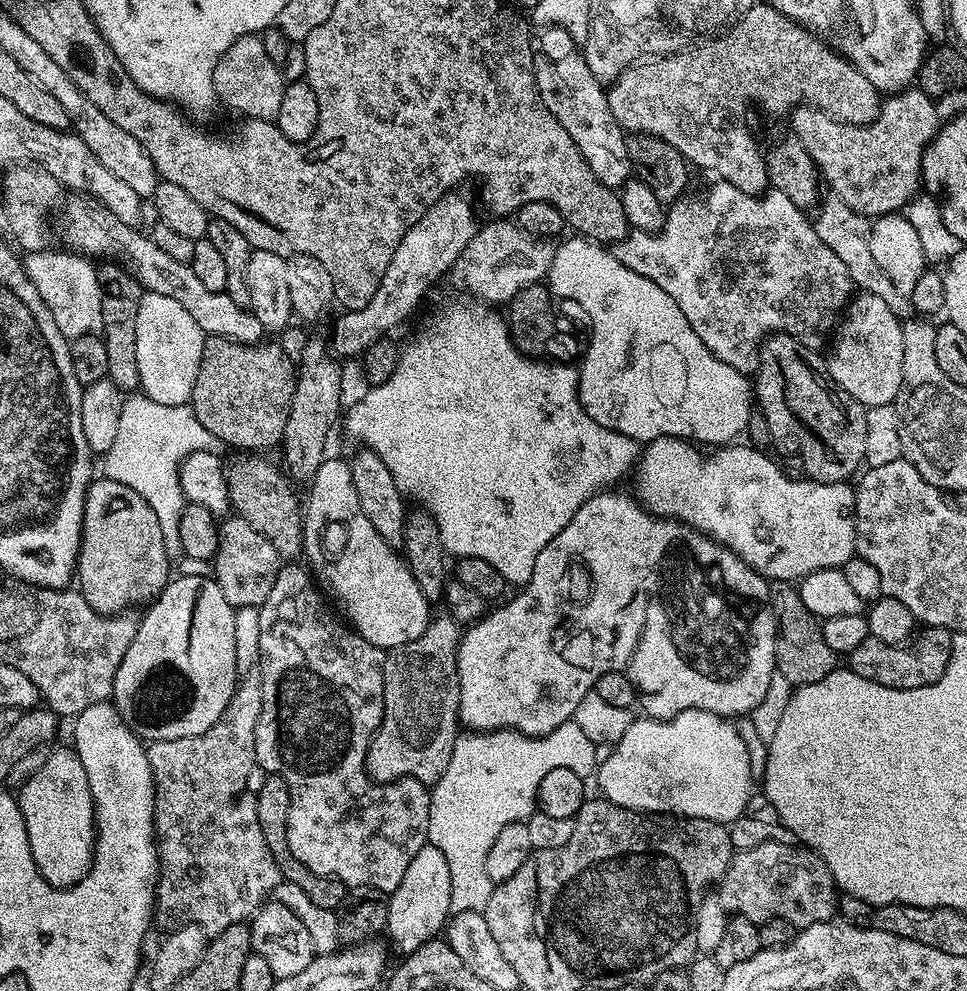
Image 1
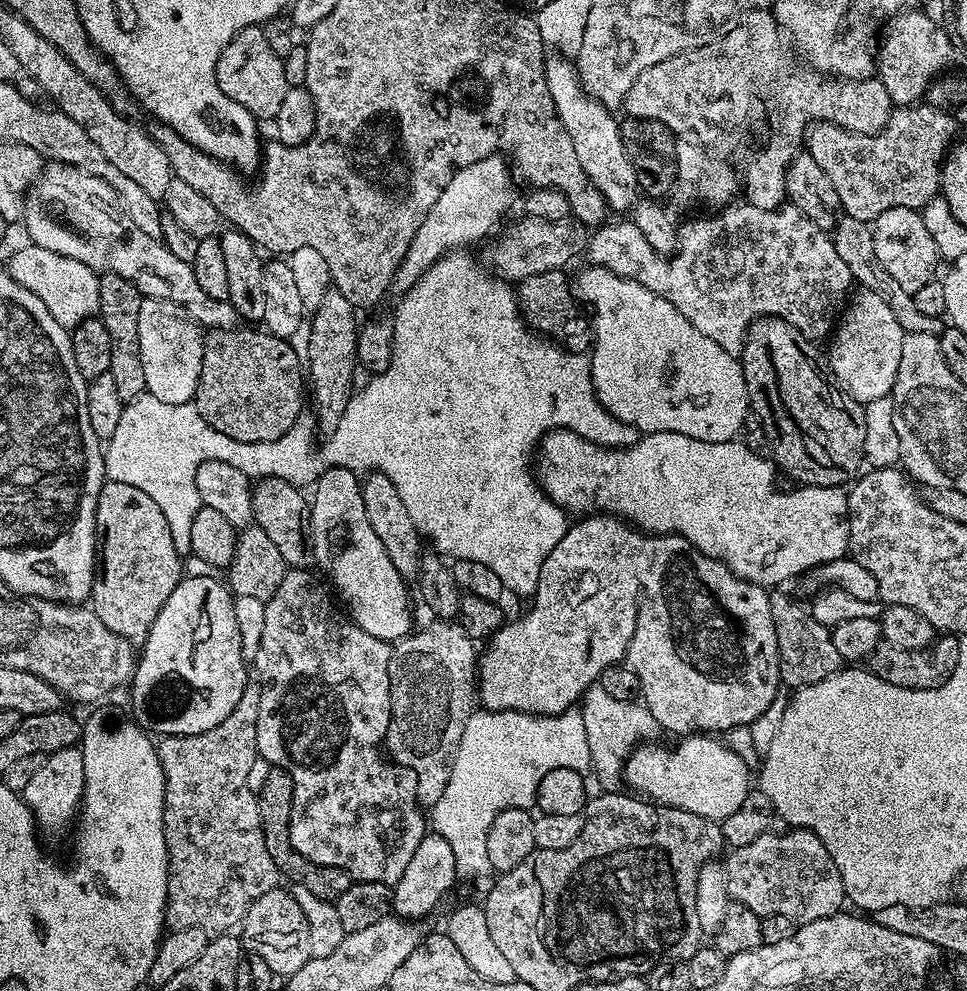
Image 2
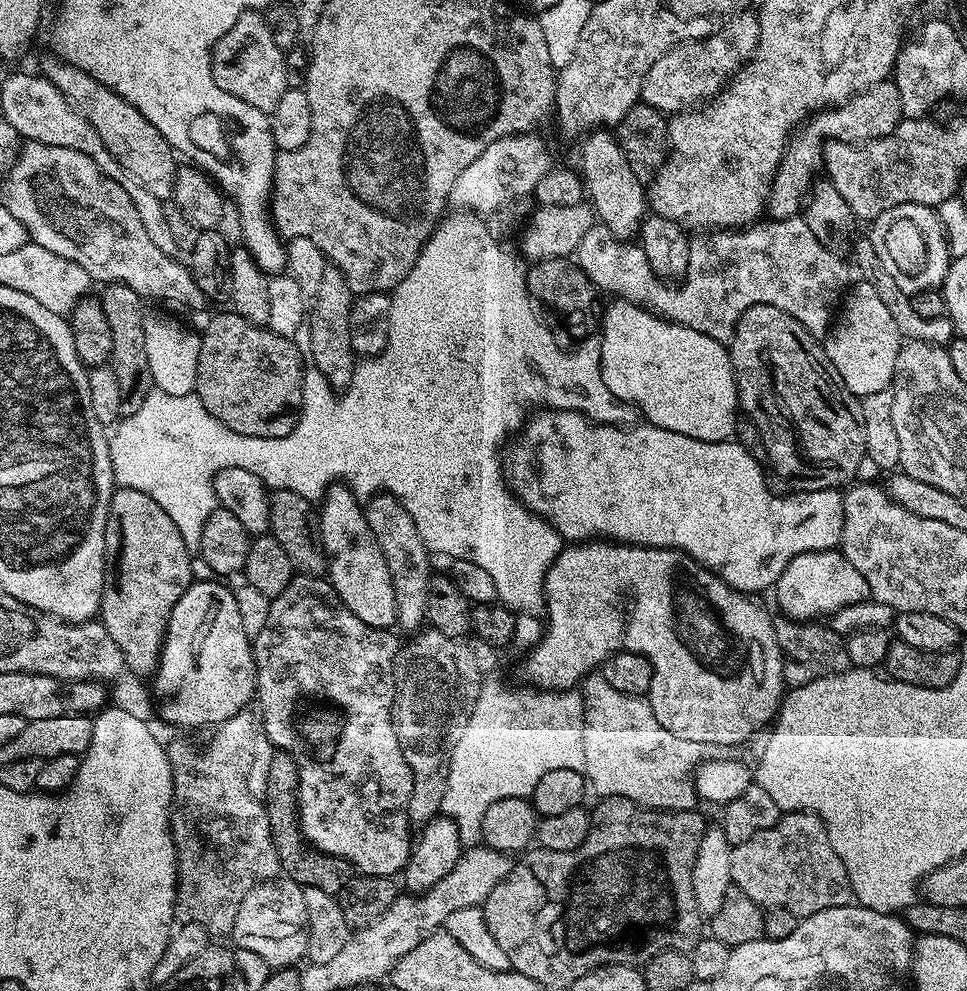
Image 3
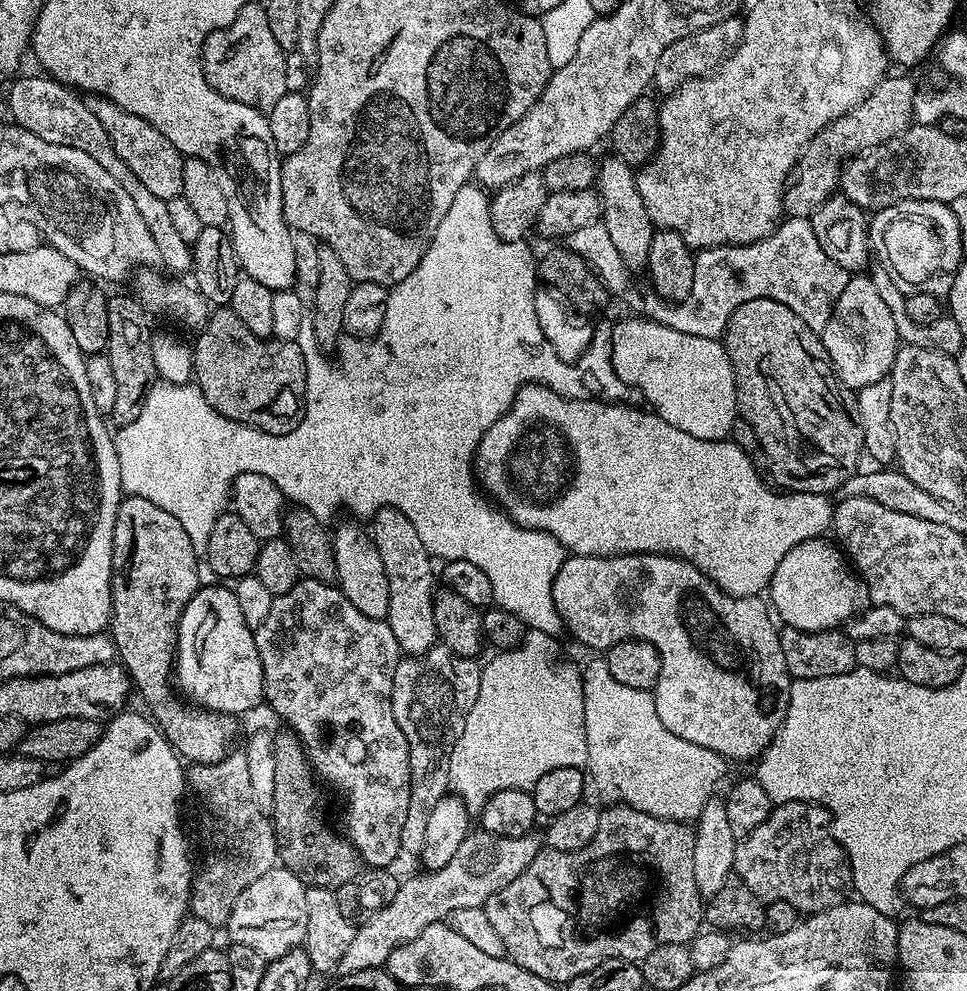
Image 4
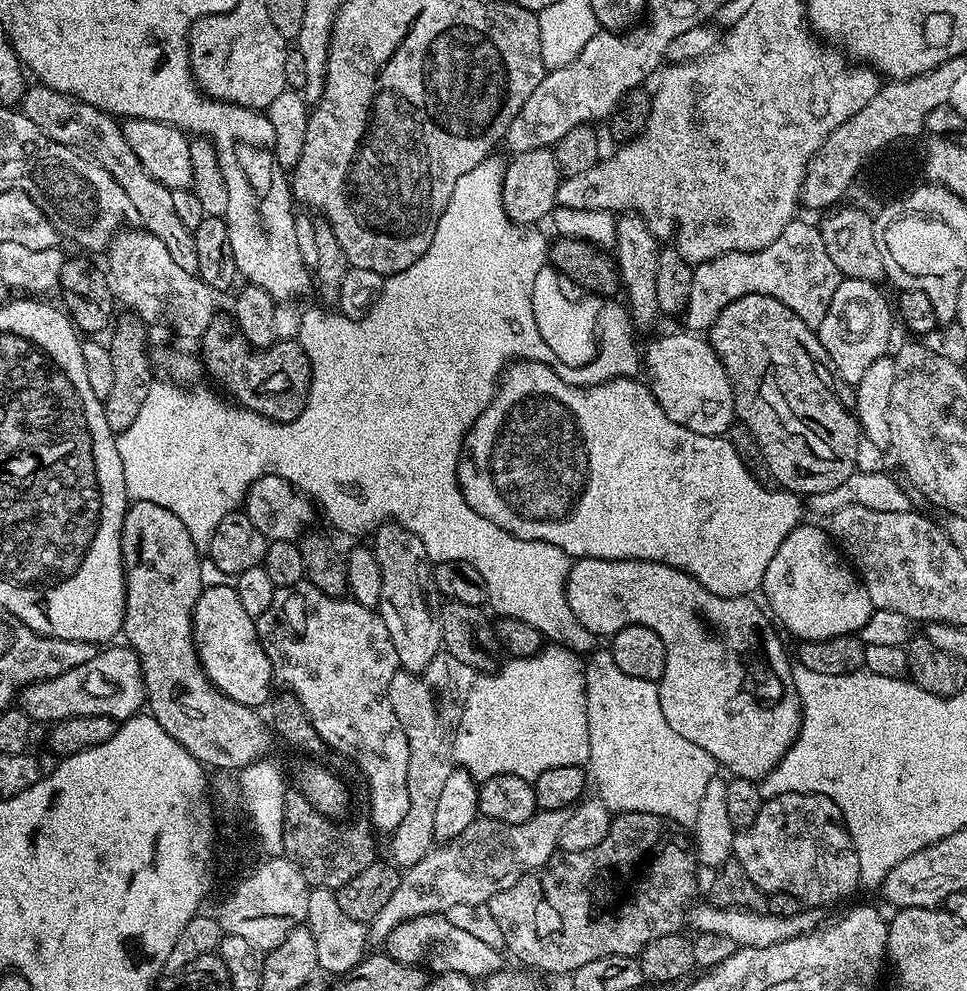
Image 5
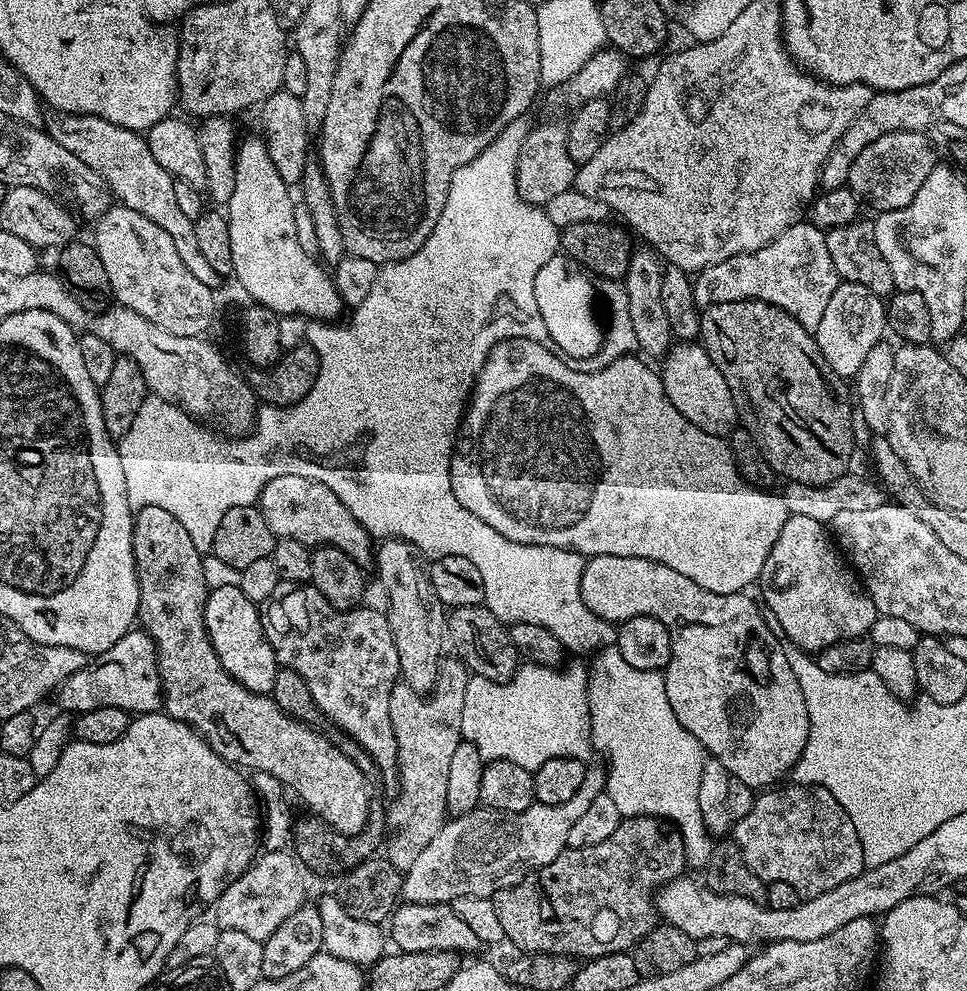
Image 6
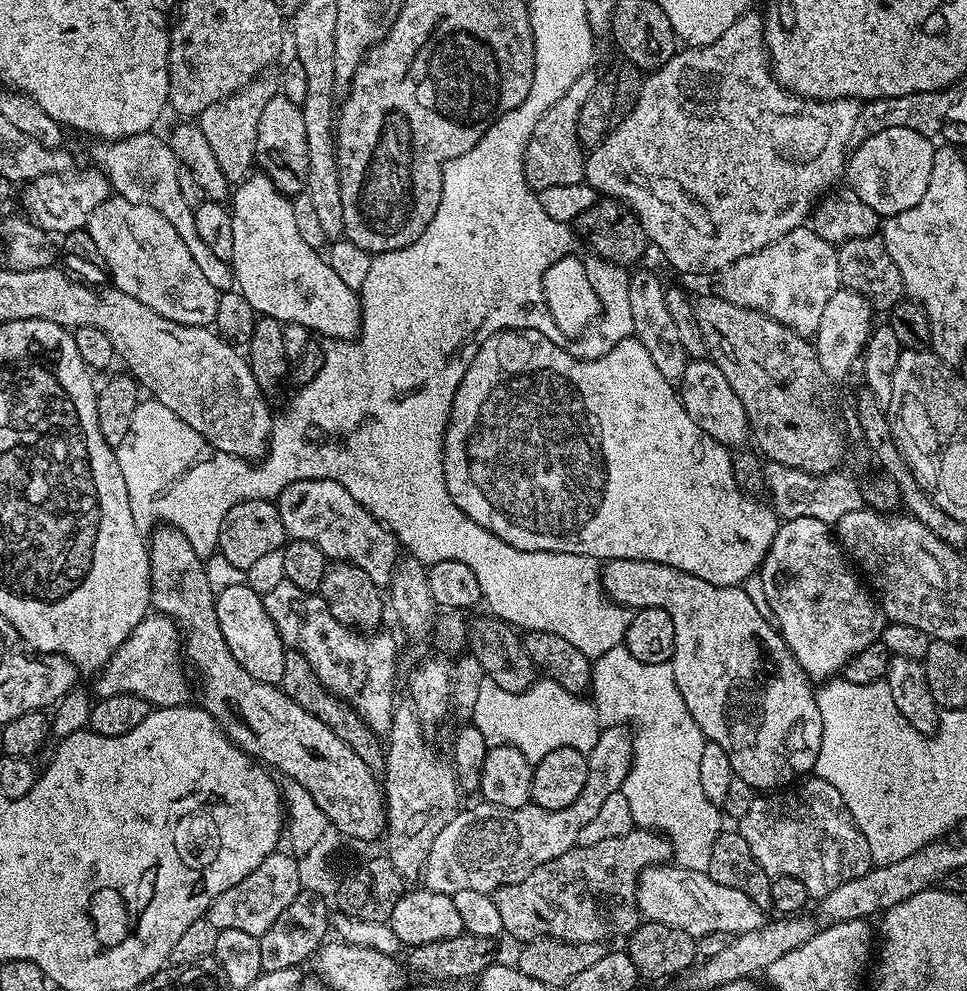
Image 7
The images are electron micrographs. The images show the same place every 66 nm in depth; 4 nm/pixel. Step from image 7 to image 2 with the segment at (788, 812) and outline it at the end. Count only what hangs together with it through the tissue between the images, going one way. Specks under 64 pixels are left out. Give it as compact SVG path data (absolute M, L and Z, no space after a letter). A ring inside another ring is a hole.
M804 828L767 832L754 838L750 846L731 849L727 856L728 895L762 918L783 914L799 926L834 916L845 907L842 874L838 874L830 850L822 846L822 838Z

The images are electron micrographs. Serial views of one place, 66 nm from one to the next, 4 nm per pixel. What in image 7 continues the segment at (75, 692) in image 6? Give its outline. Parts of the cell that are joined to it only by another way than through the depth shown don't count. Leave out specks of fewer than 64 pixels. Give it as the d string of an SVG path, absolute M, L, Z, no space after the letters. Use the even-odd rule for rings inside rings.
M149 614L134 626L130 638L114 650L114 654L96 680L96 696L107 698L118 694L134 694L156 708L178 708L189 703L188 680L182 663L182 632L171 616Z

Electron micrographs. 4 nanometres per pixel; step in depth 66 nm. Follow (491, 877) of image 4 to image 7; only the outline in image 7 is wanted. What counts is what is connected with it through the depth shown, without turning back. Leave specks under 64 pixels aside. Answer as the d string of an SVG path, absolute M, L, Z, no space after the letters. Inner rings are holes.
M605 727L598 742L594 742L594 746L586 754L588 773L586 786L582 786L582 794L578 794L578 798L574 798L574 802L570 802L570 806L562 810L546 810L531 802L521 808L503 808L487 802L479 802L473 808L461 807L456 816L446 822L446 827L438 833L438 838L434 838L434 846L430 846L428 861L424 864L422 873L423 887L431 892L444 892L451 897L458 890L482 890L491 894L502 884L522 882L522 878L538 870L538 866L558 858L558 854L566 854L566 850L576 847L578 830L592 821L602 807L602 802L606 802L610 794L623 789L624 779L632 765L632 741L633 737L627 727Z

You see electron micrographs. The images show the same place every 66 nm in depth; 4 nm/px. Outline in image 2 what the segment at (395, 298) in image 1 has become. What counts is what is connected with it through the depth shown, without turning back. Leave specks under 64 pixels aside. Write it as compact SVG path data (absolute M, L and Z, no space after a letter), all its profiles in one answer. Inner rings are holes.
M493 154L470 166L456 169L442 194L438 194L438 202L430 206L418 230L414 230L414 238L410 238L404 260L392 279L391 287L397 289L397 293L409 292L414 282L418 282L418 278L422 278L422 274L426 274L426 270L430 270L430 266L434 266L444 253L463 249L468 243L482 239L503 218L504 211L516 200L516 188L504 163L503 155Z

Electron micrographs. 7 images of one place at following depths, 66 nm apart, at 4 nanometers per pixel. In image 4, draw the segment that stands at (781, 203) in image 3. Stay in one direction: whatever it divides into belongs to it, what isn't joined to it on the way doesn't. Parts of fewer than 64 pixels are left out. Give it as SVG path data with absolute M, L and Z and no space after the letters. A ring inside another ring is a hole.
M885 75L874 90L854 110L842 118L830 122L805 146L804 153L794 169L794 178L789 179L784 189L784 211L789 217L812 217L827 200L832 199L840 183L840 169L845 160L858 152L884 144L890 138L902 134L910 126L910 113L914 99L914 87L904 76Z

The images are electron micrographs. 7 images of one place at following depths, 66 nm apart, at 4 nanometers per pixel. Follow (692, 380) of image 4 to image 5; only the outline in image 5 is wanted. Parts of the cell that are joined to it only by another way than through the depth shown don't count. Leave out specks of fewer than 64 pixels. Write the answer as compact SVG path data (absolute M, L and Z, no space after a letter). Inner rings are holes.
M687 330L681 332L672 332L669 336L660 336L657 340L652 340L648 344L648 349L642 352L642 363L646 369L646 380L652 389L654 398L662 406L662 410L666 410L666 414L670 418L674 418L674 422L678 422L682 426L686 426L686 430L694 430L694 434L706 434L707 436L724 436L728 428L734 422L734 409L736 407L736 397L732 394L732 383L726 374L726 370L722 366L722 362L718 358L718 354L708 343L703 335L693 334Z

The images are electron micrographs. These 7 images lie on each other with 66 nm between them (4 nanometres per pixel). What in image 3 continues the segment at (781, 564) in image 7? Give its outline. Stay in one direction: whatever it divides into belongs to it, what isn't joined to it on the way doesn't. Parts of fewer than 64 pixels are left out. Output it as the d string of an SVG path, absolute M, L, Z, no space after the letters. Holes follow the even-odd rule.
M839 550L826 552L804 552L786 566L774 585L776 600L780 603L779 611L790 620L816 622L821 618L833 616L842 606L850 606L854 602L862 602L870 597L870 586L866 586L866 578L858 574L854 567Z

